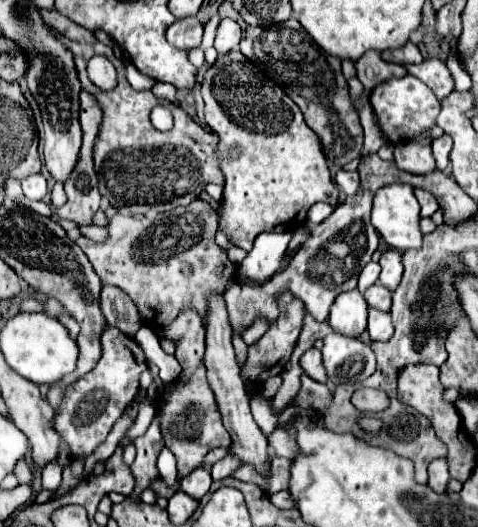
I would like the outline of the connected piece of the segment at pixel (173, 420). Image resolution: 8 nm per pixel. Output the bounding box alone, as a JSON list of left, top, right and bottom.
[162,363,230,477]

